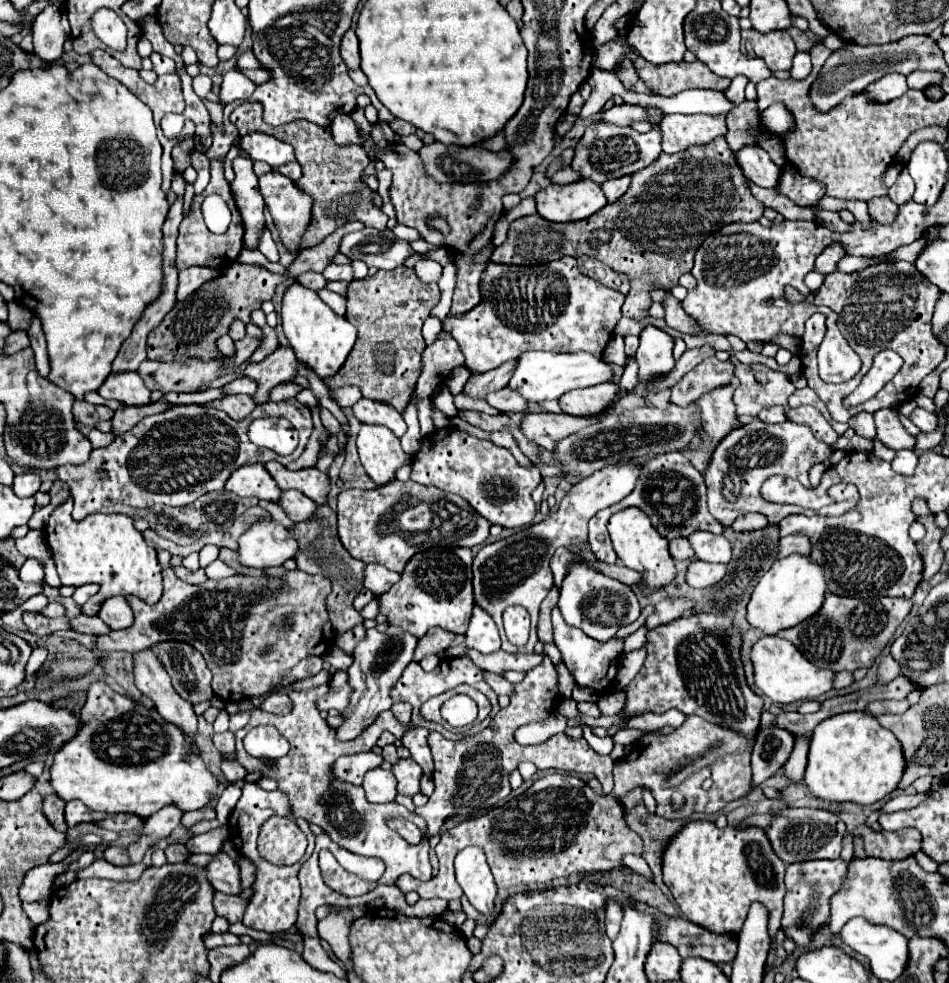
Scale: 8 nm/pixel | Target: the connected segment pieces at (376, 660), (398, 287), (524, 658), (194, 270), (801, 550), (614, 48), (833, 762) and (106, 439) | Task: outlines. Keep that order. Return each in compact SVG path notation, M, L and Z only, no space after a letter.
M387 625L387 631L367 629L367 635L361 643L357 643L353 651L353 665L347 669L347 683L351 683L351 695L349 705L339 713L343 717L343 723L335 729L335 737L339 741L351 741L363 733L367 725L371 725L379 713L391 709L391 687L399 681L399 675L403 675L405 667L413 661L413 651L417 647L417 637L409 631L403 631L397 625Z
M407 267L377 271L371 277L353 281L347 293L345 317L359 329L359 337L339 373L325 379L327 387L357 385L363 397L387 403L403 413L403 407L409 403L411 387L417 383L421 371L421 353L425 349L421 327L437 303L439 287L425 285L415 271Z
M471 649L467 652L467 656L478 667L483 667L483 669L497 673L497 675L503 675L505 671L529 671L543 661L543 655L537 655L537 653L511 655L505 651L497 651L497 653L485 655Z
M187 267L179 273L179 289L177 289L177 301L185 299L187 295L191 295L193 291L197 291L203 283L207 283L209 279L217 277L221 273L221 269L213 269L213 267Z
M787 535L781 539L777 557L789 557L793 553L799 553L799 555L811 553L811 541L807 539L807 535Z
M613 41L597 47L595 51L595 65L599 69L607 69L607 71L615 71L615 67L621 63L621 47Z
M857 711L829 717L811 735L805 783L819 799L873 805L899 787L903 771L905 759L901 743L867 713Z
M93 429L89 433L89 441L93 447L103 447L103 445L109 445L113 441L113 433L101 433L101 431Z

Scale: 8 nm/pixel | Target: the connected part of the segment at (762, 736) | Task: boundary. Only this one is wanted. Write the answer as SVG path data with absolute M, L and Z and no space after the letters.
M769 711L761 713L761 731L753 747L751 791L783 769L783 763L787 761L787 755L791 755L791 747L795 745L791 733L787 733L785 729L777 729L773 721L775 721L773 713Z

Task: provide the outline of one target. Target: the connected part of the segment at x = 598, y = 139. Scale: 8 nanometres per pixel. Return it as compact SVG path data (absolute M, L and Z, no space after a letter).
M593 123L587 127L585 135L581 137L579 145L575 147L575 157L571 167L579 171L583 177L593 179L595 183L605 183L615 177L633 175L635 171L641 171L643 167L649 167L659 155L661 149L661 131L659 127L653 127L649 133L637 133L631 127L615 127L611 123Z

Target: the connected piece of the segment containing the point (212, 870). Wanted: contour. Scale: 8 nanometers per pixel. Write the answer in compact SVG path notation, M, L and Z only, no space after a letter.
M217 853L217 857L207 865L207 877L209 877L211 885L215 887L215 891L221 891L227 895L241 893L239 865L225 853Z

